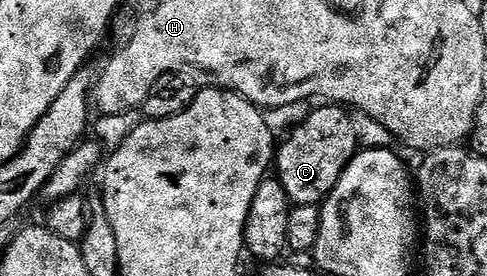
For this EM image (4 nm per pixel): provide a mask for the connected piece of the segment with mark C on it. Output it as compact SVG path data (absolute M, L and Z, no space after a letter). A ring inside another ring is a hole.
M321 104L313 109L307 120L303 120L303 124L291 131L282 146L280 143L275 154L275 177L283 184L294 207L320 207L335 184L339 184L347 164L359 153L357 128L353 120L354 115L346 107Z

